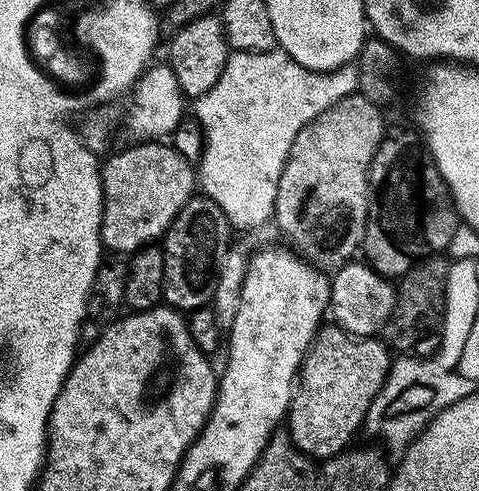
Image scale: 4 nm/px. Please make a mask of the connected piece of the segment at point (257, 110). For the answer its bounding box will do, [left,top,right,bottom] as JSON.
[194,50,358,232]

